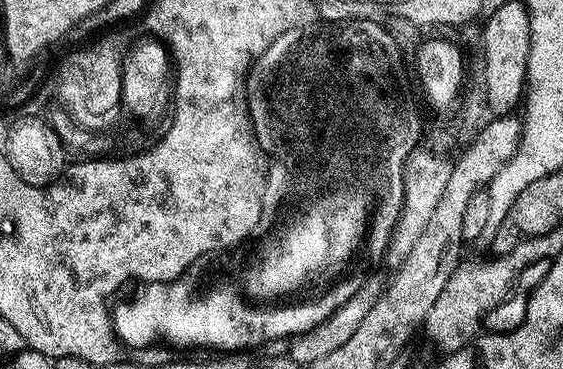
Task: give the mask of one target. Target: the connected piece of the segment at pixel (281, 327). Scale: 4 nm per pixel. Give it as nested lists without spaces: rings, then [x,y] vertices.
[[[146,284],[142,291],[133,303],[123,301],[112,306],[112,329],[126,348],[140,349],[156,344],[159,336],[181,347],[213,347],[223,353],[237,353],[275,339],[299,336],[352,298],[352,295],[333,295],[331,301],[315,303],[315,309],[287,309],[275,315],[263,315],[263,311],[241,311],[235,291],[225,289],[219,291],[219,301],[215,301],[215,293],[209,293],[205,299],[193,299],[190,293],[178,291],[172,284]]]

